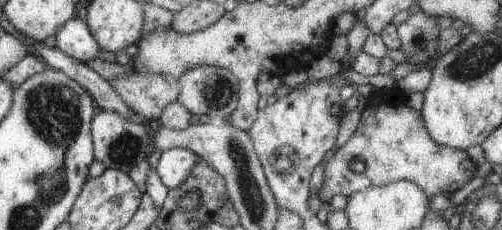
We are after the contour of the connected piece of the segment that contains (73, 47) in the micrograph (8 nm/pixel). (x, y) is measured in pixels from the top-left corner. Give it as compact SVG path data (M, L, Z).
M73 16L55 34L55 46L70 58L81 63L89 63L97 58L99 44L91 35L86 22Z

